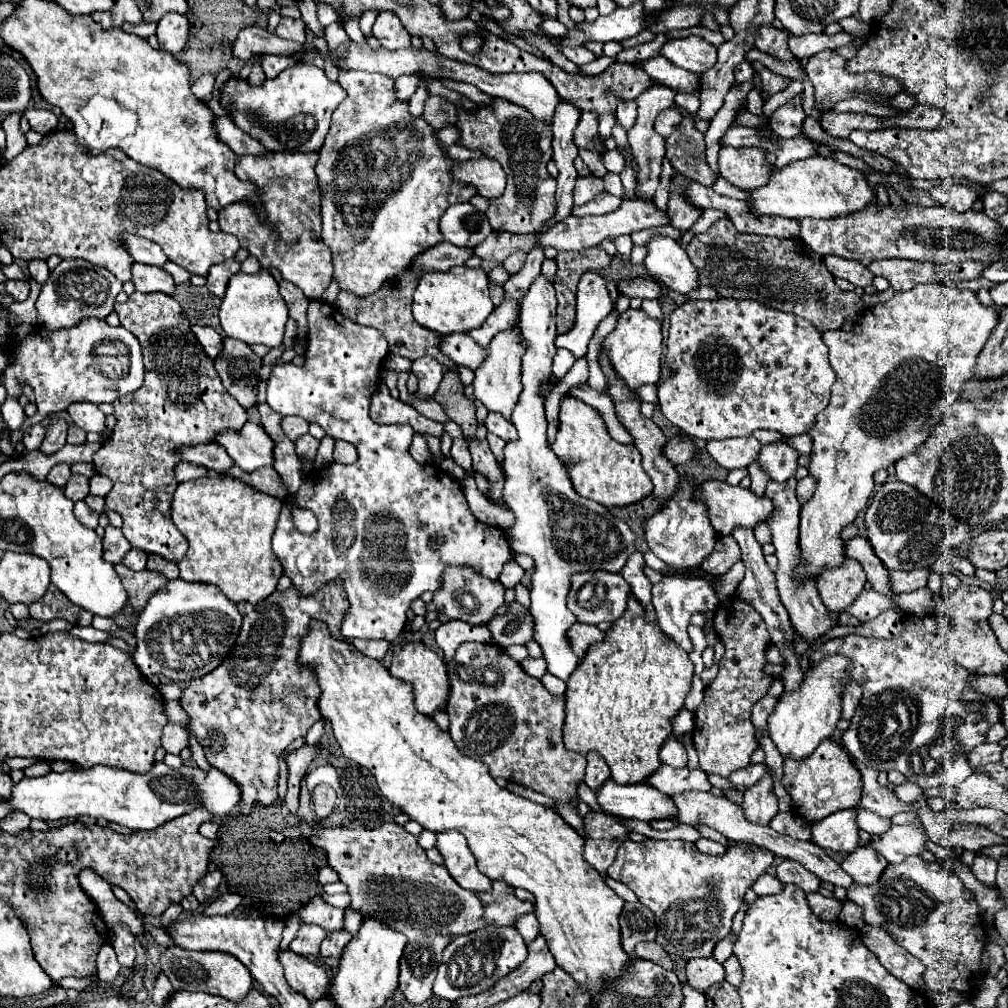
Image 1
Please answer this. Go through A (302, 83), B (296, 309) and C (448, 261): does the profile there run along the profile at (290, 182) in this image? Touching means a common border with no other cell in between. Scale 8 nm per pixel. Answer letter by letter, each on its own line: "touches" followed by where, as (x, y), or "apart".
A: touches (293, 152)
B: touches (296, 287)
C: apart

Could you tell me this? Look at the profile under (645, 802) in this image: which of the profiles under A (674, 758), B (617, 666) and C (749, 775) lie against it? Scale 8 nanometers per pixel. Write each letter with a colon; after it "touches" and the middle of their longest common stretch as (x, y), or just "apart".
A: apart
B: touches (624, 784)
C: apart

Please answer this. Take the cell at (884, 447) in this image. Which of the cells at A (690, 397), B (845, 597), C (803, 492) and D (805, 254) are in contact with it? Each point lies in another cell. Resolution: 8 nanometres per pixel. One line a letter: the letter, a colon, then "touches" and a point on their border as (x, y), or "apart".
A: touches (831, 385)
B: touches (830, 567)
C: touches (814, 488)
D: touches (831, 329)

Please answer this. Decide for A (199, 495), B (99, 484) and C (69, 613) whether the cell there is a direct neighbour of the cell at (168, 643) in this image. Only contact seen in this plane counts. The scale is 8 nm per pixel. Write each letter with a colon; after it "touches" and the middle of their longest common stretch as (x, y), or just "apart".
A: touches (210, 583)
B: apart
C: apart

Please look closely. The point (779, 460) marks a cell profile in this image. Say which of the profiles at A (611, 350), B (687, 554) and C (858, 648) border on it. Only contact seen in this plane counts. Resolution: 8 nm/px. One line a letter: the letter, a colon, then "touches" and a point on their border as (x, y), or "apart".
A: apart
B: apart
C: apart

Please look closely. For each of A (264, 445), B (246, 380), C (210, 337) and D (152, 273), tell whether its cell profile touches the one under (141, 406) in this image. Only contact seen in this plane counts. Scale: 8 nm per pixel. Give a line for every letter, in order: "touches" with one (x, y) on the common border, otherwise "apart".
A: touches (229, 429)
B: touches (226, 388)
C: touches (200, 344)
D: touches (154, 291)

